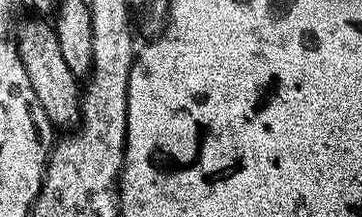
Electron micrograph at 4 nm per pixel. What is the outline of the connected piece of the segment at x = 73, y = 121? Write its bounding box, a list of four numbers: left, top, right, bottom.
[18,16,81,132]

